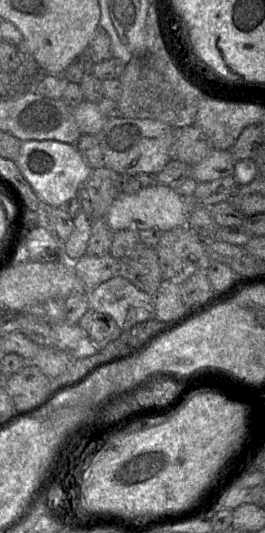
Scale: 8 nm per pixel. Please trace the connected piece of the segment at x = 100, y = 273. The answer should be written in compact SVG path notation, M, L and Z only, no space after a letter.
M110 253L104 256L84 255L73 262L77 276L84 282L88 289L119 276L120 261Z

